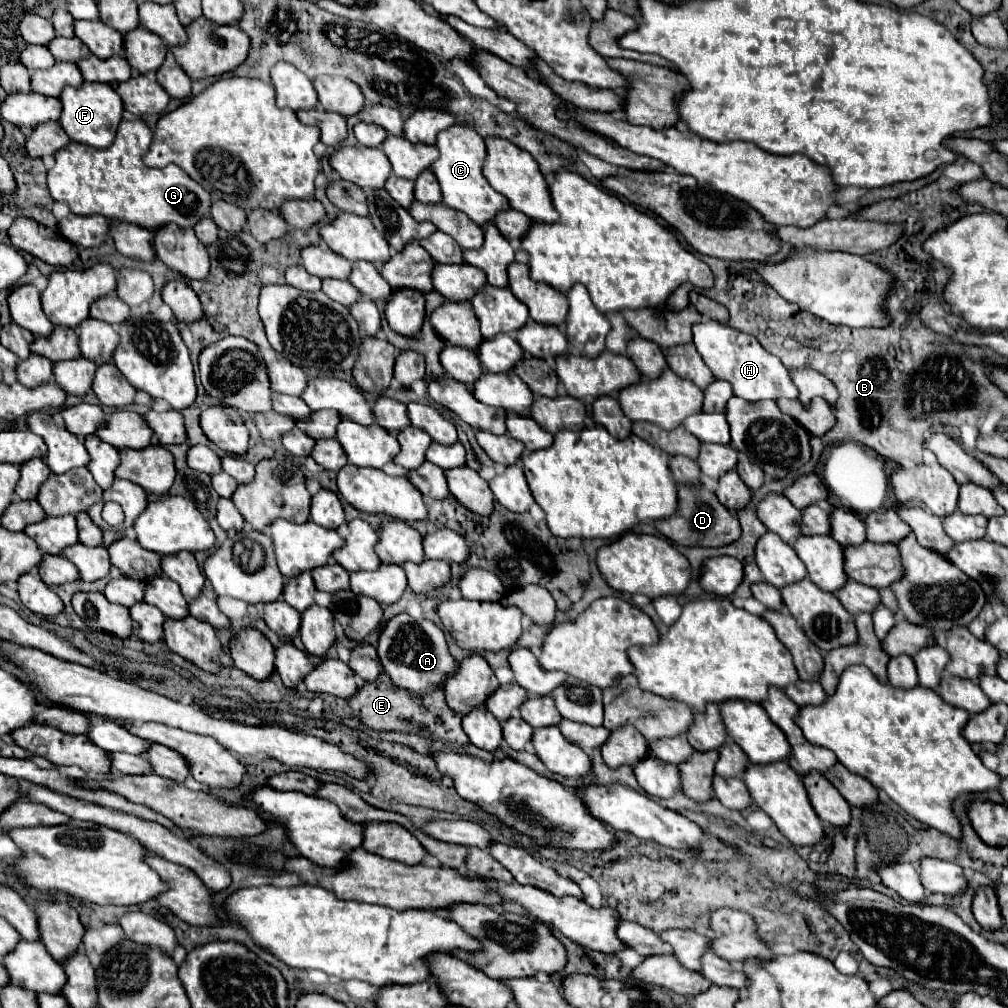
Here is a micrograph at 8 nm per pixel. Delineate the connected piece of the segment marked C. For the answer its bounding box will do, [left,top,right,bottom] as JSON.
[431,126,507,226]

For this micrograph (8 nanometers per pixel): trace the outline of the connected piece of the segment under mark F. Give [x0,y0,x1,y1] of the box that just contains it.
[59,82,123,148]

